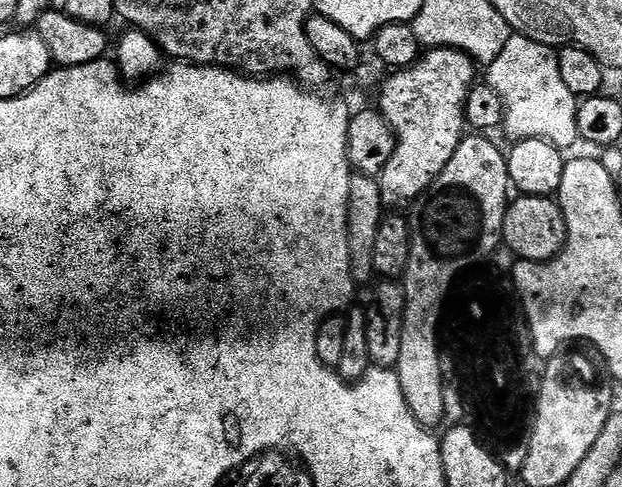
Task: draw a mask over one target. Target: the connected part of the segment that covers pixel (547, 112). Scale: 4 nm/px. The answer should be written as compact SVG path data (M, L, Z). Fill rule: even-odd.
M510 36L507 47L499 51L499 55L488 66L488 69L488 84L493 85L499 91L499 95L505 99L504 132L509 132L513 139L541 137L544 141L557 143L560 142L559 139L564 135L565 129L576 130L579 99L567 87L565 77L559 71L557 53L550 46L533 41L529 37Z

